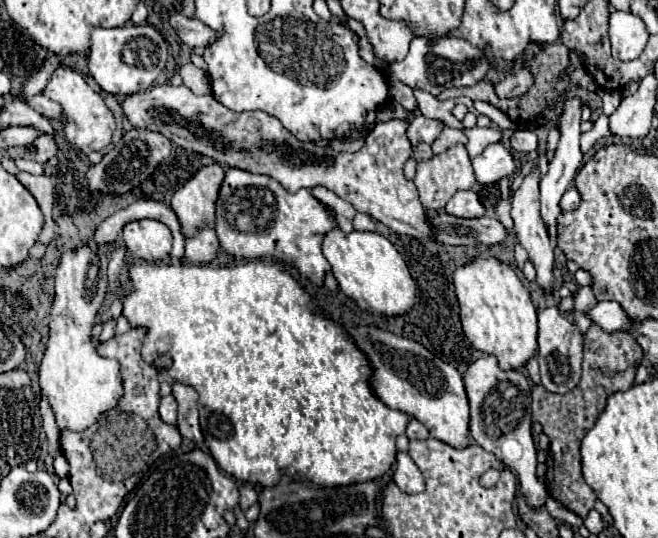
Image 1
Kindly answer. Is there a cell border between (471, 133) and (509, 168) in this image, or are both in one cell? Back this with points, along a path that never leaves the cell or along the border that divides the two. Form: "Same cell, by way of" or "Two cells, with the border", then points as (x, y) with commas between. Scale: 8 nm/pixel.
Two cells, with the border (470, 158), (478, 156), (489, 144), (497, 144), (497, 142), (503, 142)

